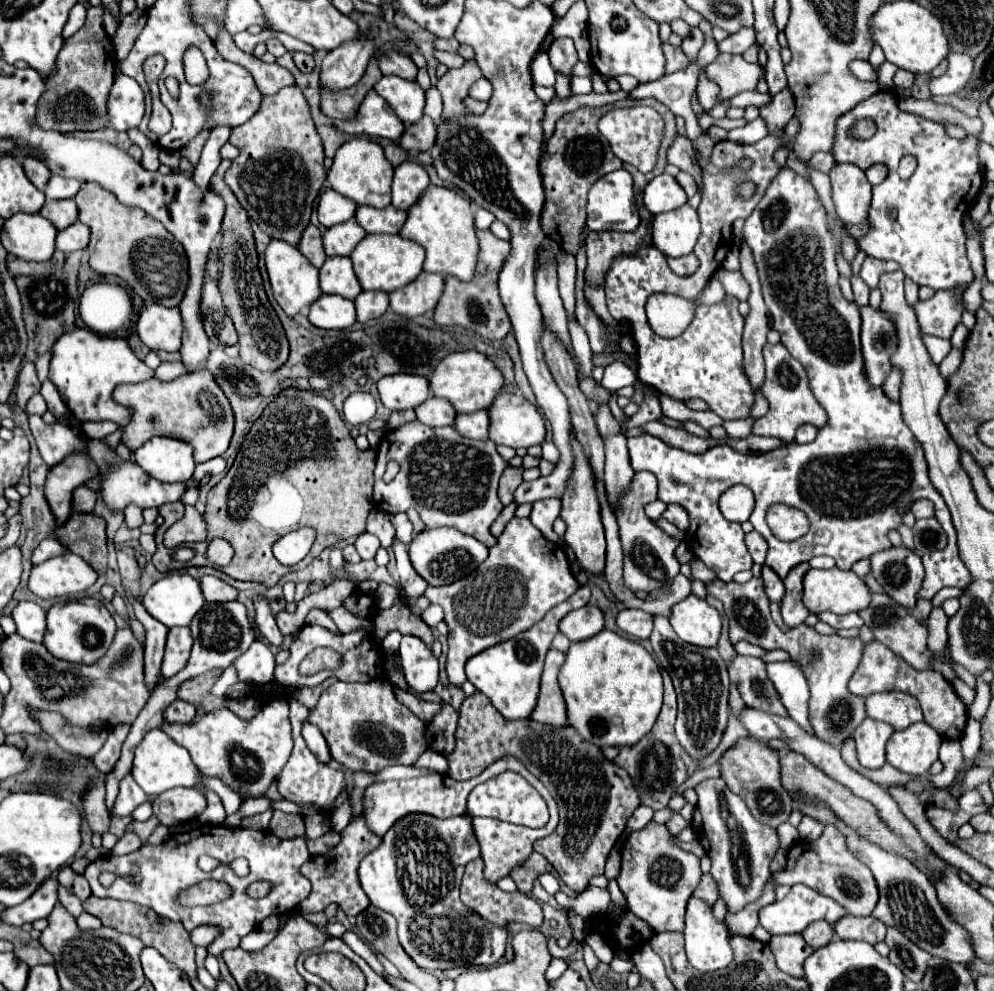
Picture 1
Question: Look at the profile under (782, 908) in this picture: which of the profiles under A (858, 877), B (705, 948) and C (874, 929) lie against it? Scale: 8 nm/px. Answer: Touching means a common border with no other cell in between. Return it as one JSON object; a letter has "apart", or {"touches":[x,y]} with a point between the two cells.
{"A":{"touches":[823,894]},"B":"apart","C":{"touches":[839,919]}}

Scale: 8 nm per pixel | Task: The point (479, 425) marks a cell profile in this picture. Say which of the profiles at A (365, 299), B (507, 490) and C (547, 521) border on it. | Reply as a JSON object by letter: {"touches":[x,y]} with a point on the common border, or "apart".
{"A":"apart","B":"apart","C":"apart"}

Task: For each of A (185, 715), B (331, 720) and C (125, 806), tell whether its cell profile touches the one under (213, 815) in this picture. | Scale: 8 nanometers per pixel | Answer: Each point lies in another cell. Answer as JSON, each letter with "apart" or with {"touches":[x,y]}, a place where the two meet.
{"A":"apart","B":"apart","C":"apart"}

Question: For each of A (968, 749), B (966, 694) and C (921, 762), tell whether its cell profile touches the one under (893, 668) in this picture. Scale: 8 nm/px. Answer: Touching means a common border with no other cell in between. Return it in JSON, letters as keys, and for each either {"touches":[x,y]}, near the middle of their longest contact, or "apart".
{"A":{"touches":[964,728]},"B":{"touches":[958,696]},"C":{"touches":[933,728]}}

